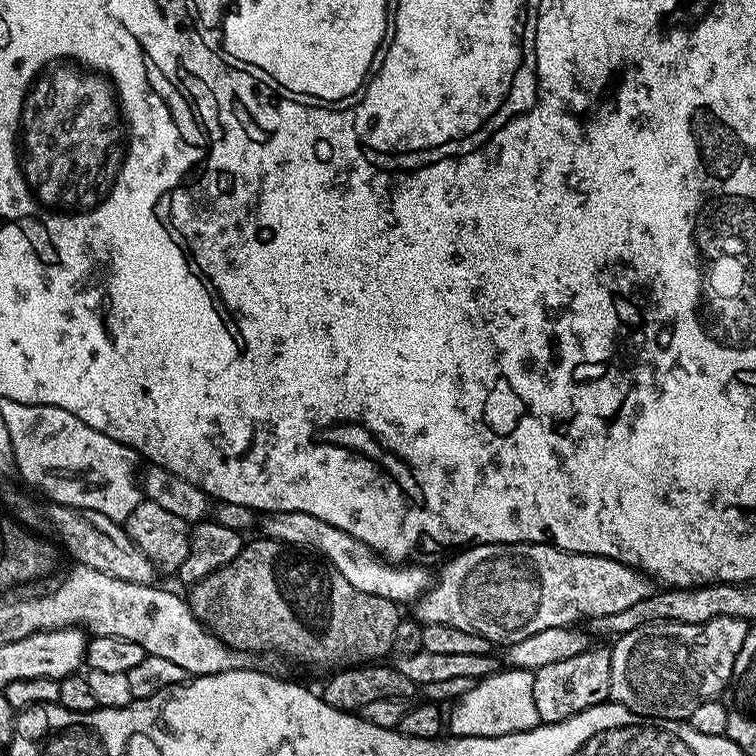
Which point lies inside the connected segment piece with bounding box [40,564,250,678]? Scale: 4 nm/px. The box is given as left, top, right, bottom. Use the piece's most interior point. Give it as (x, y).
(162, 622)

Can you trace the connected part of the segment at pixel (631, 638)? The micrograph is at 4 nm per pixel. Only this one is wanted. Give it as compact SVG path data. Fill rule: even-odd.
M726 616L701 624L667 620L615 637L610 648L611 699L639 716L687 721L702 702L717 699L727 689L749 627L749 621Z

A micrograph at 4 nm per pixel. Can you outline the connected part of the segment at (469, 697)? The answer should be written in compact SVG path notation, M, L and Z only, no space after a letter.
M525 668L497 670L490 676L477 679L475 686L466 690L466 694L459 696L451 705L452 713L449 711L446 716L447 731L451 735L466 738L494 738L502 734L514 734L536 728L542 721L538 714L538 706L534 702L535 681L535 672L527 672Z

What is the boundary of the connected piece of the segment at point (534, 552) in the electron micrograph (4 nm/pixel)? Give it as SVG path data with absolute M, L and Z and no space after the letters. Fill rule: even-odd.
M474 544L457 551L456 556L444 569L440 576L435 577L434 583L419 600L415 601L415 619L421 624L437 624L438 626L454 626L457 630L466 630L466 634L478 634L486 638L494 646L507 646L514 642L522 642L522 638L530 638L532 634L539 634L542 630L551 628L567 628L577 622L584 622L587 616L603 618L606 614L618 614L618 610L626 610L629 606L635 606L637 602L642 602L642 598L650 598L654 590L654 584L643 572L632 568L628 564L623 564L617 560L611 560L605 556L587 556L577 552L563 552L552 544Z

